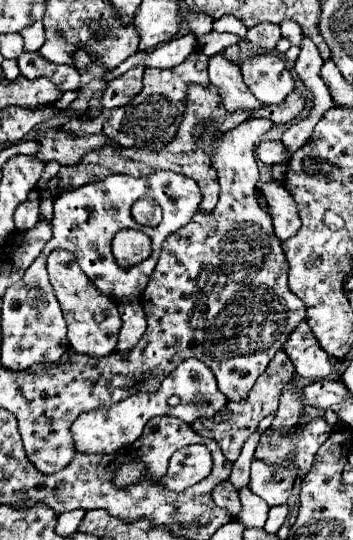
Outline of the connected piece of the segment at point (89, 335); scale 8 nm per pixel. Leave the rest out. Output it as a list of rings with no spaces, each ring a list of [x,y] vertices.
[[[54,250],[48,258],[48,274],[58,296],[60,308],[64,312],[64,320],[68,324],[68,342],[76,352],[84,352],[90,356],[108,356],[116,350],[118,330],[122,326],[118,306],[112,298],[104,296],[80,270],[76,256],[66,250]]]

